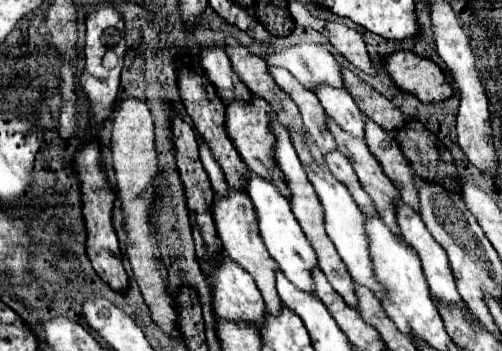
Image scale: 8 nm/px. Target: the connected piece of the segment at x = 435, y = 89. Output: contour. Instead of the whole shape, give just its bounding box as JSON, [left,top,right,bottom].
[384,52,452,102]

